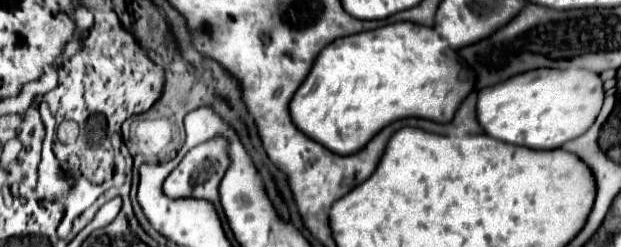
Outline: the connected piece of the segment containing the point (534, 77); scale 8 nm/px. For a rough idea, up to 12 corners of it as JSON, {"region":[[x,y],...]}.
{"region":[[542,67],[478,91],[484,133],[556,149],[592,127],[598,73]]}

